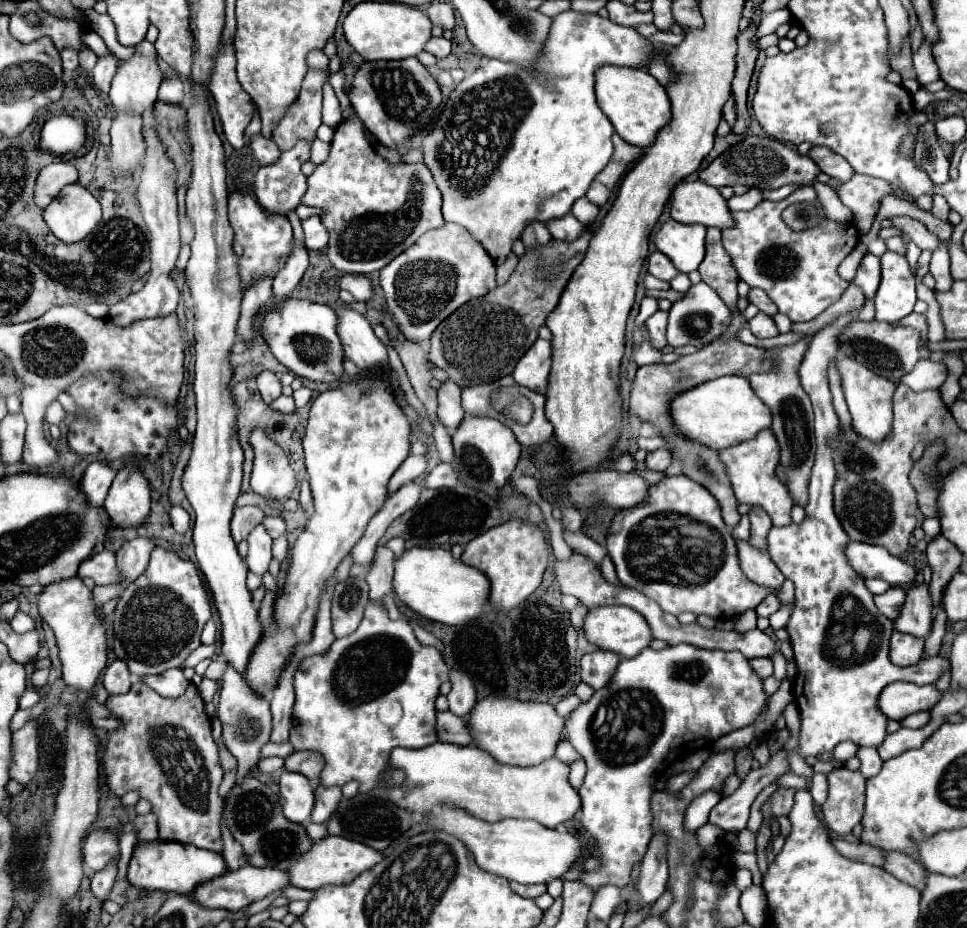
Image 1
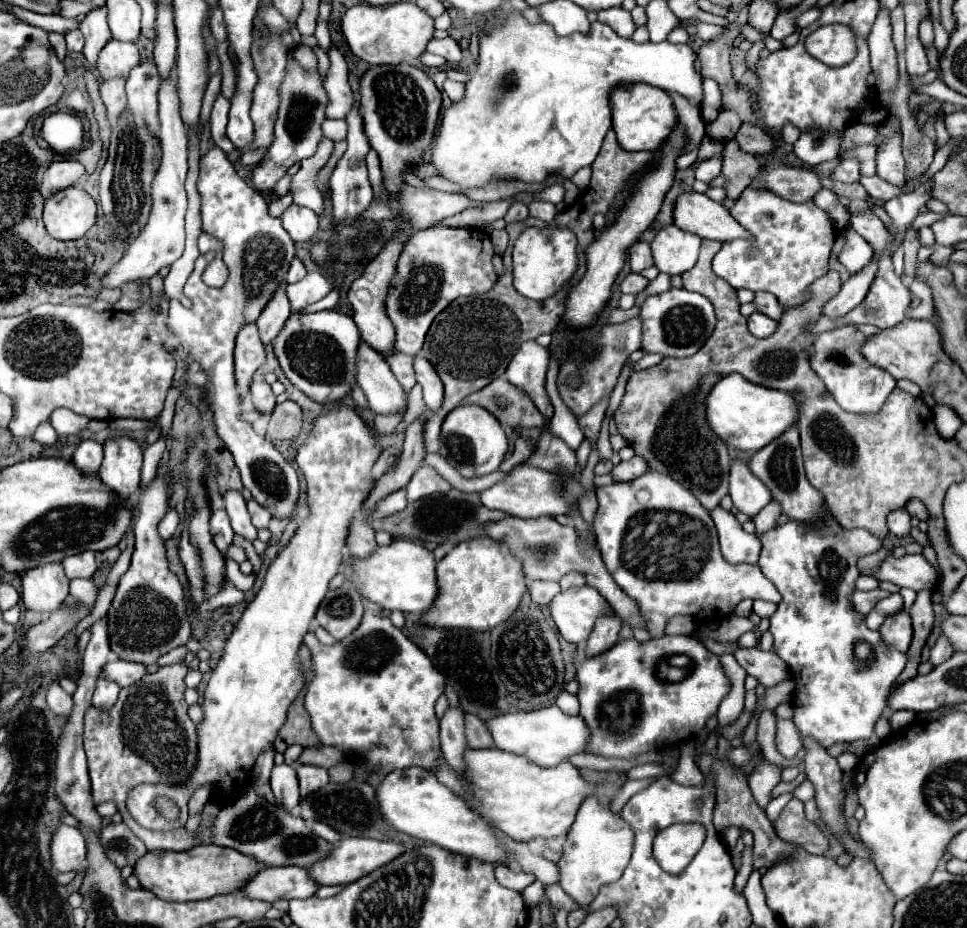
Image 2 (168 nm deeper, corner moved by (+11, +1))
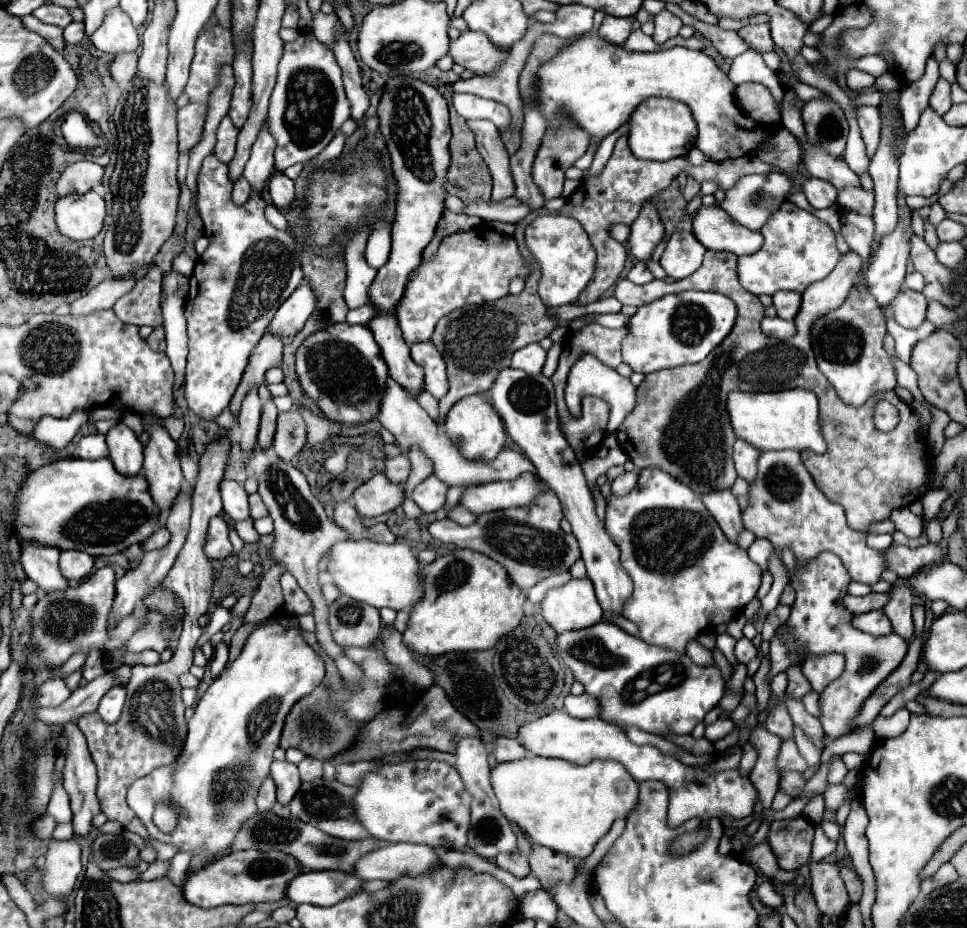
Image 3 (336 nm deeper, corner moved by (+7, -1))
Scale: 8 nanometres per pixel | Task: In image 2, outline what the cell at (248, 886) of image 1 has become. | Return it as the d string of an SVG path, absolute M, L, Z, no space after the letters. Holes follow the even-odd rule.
M264 868L252 880L248 880L242 892L256 900L276 902L276 900L292 900L292 898L312 898L316 890L318 884L312 880L308 868Z

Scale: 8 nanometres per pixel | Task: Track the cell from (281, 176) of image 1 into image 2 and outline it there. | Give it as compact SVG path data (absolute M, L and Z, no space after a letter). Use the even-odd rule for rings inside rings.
M288 60L286 74L280 84L280 110L278 110L276 130L274 130L276 138L252 172L252 184L256 190L260 190L260 192L274 190L276 182L288 172L288 168L294 162L314 156L318 142L322 140L320 126L326 120L326 106L328 106L328 94L324 92L320 72L300 68L300 64L296 60Z

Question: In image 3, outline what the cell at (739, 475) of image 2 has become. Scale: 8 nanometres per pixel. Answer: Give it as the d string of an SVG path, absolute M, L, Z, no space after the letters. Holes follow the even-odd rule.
M736 440L734 444L734 464L740 478L744 478L748 484L756 480L756 458L760 452L754 446L744 444L744 440Z

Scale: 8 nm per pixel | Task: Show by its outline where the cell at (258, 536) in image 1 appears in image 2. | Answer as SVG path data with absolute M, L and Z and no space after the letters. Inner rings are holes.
M226 490L222 494L224 498L224 504L226 504L226 512L230 516L230 522L232 522L232 528L236 534L244 536L246 540L256 540L256 528L254 524L250 522L250 516L248 516L248 510L246 510L246 500L244 496L238 492L238 490Z

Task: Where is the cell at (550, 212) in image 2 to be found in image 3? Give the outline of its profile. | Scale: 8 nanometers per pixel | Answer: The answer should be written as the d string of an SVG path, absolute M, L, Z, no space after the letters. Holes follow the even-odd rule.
M562 128L560 132L548 132L532 164L534 184L540 188L544 200L560 198L564 172L586 152L588 134L578 128Z

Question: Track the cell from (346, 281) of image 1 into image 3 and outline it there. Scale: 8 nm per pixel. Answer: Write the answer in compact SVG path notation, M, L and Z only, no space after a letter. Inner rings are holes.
M300 284L288 300L278 308L274 320L270 322L268 330L274 334L280 334L284 344L292 342L294 334L304 326L308 316L316 308L316 292L310 284Z

